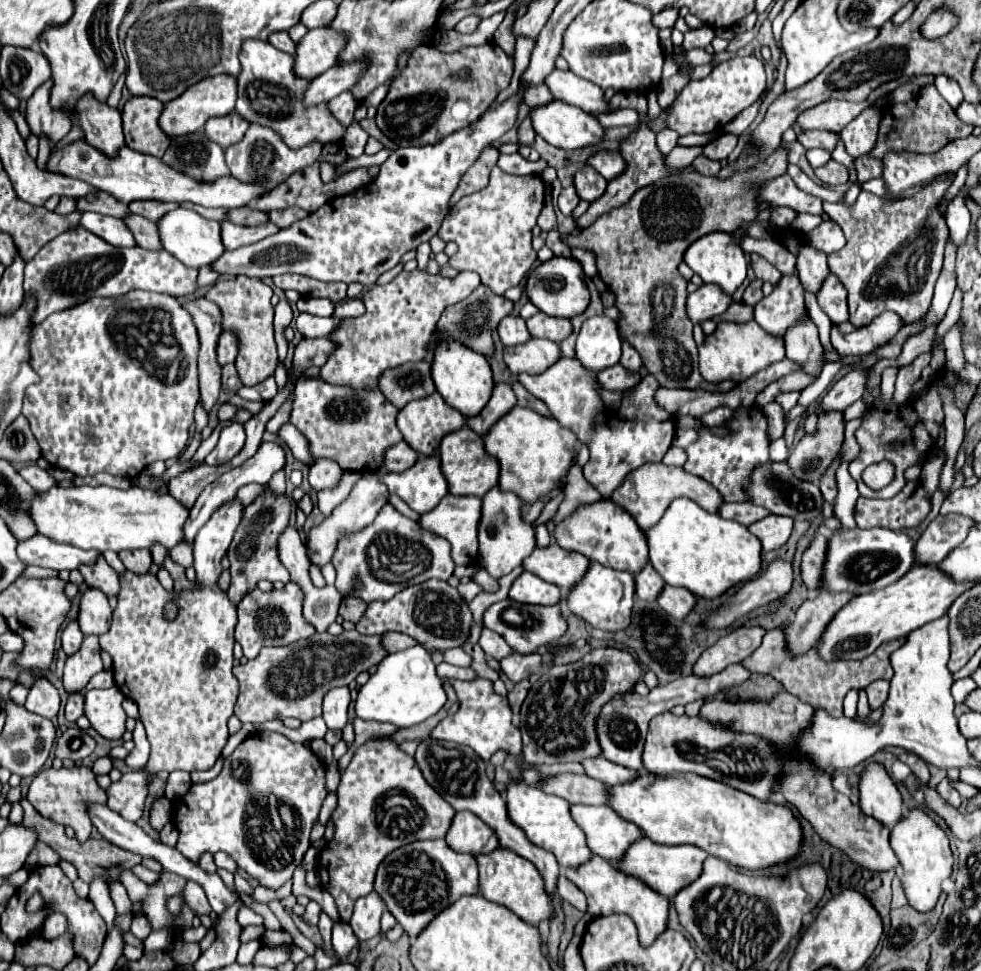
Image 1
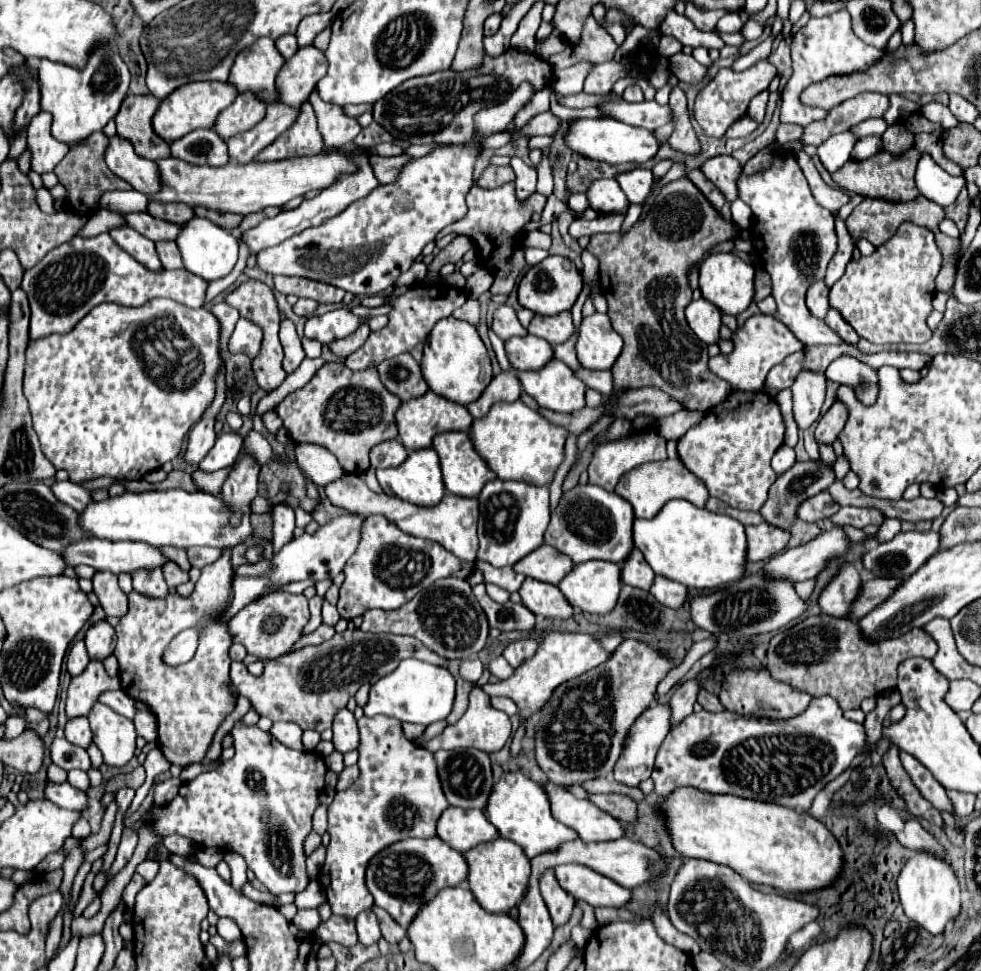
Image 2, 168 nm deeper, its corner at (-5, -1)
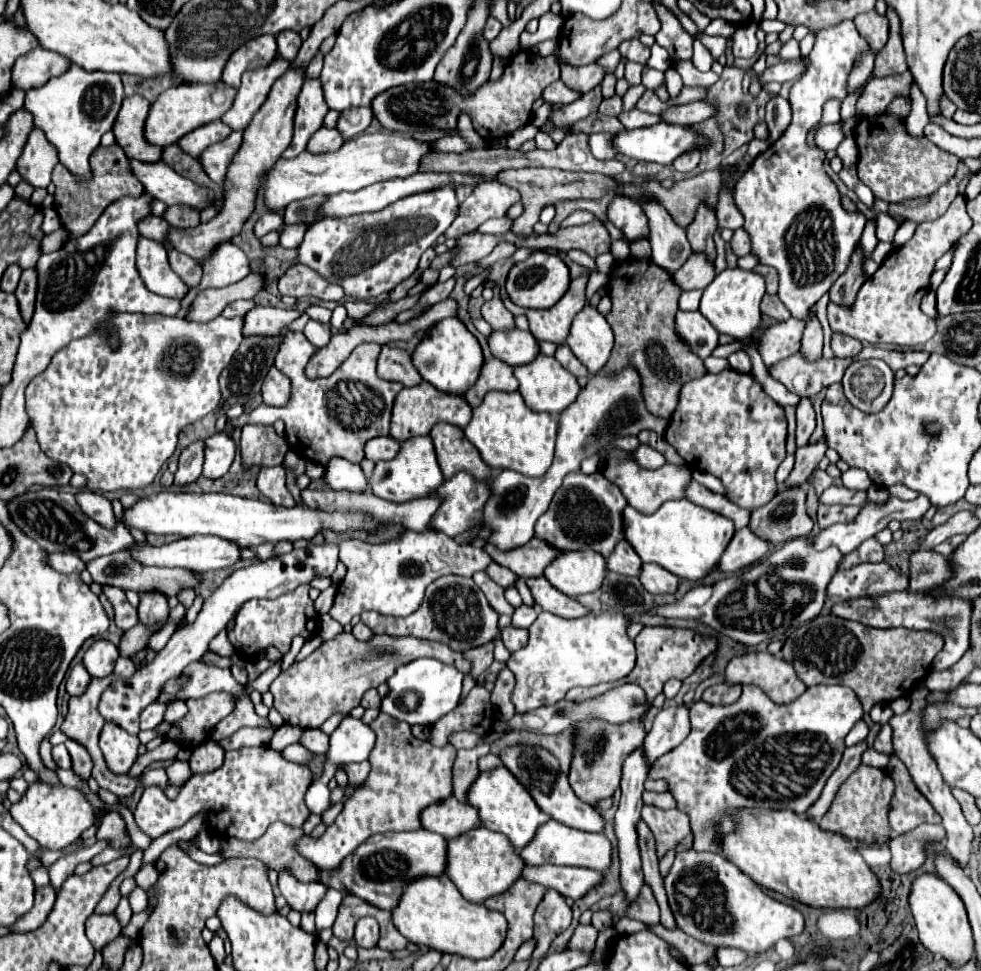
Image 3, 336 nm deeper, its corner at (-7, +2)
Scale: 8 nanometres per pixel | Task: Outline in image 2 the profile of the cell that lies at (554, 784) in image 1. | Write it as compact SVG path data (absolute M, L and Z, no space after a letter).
M588 794L588 800L622 822L636 820L636 802L626 794Z

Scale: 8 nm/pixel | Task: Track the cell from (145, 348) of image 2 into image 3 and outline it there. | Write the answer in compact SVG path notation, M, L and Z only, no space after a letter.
M116 315L116 319L112 319L112 323L116 323L116 333L120 335L120 347L116 351L112 351L108 347L108 343L104 343L104 335L88 335L84 339L74 339L68 347L58 351L52 357L46 371L36 375L36 379L32 379L32 383L26 387L26 413L32 421L32 427L36 431L36 437L38 437L42 451L50 459L68 465L74 473L86 475L90 491L138 491L138 489L148 487L154 481L160 467L174 453L176 443L178 443L178 433L182 431L182 427L190 425L190 423L202 419L204 415L208 415L210 411L218 409L218 403L220 403L218 377L220 377L220 371L228 365L228 359L232 359L232 355L236 353L236 347L240 345L240 341L244 339L244 335L242 335L244 317L226 319L226 317L220 315L212 323L192 323L192 321L186 321L184 317Z

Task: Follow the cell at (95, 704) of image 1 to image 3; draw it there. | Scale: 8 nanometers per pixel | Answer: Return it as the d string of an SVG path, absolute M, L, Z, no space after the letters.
M112 723L104 725L100 733L100 749L112 773L126 775L138 757L138 747L138 737L128 735L128 731L120 731L120 727L112 727Z

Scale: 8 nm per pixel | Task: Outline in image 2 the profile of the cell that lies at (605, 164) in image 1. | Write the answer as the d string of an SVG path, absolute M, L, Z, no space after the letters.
M634 168L628 172L620 172L616 176L616 180L618 180L620 188L624 190L624 194L628 196L628 200L632 204L640 204L640 202L644 202L646 194L652 188L652 170Z

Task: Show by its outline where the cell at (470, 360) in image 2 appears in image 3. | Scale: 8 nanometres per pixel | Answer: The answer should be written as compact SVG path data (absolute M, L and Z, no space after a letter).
M450 317L434 323L426 331L426 335L422 337L422 341L416 345L412 353L412 363L422 375L422 379L432 383L438 391L464 395L464 391L468 391L468 387L472 387L472 383L476 381L476 375L480 375L484 357L478 339L464 327L462 321Z

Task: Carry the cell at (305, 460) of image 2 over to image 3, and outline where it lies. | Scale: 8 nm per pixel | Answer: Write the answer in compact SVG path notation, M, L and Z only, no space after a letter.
M332 459L326 467L326 481L334 491L364 493L368 491L368 479L364 477L360 465L346 459Z

